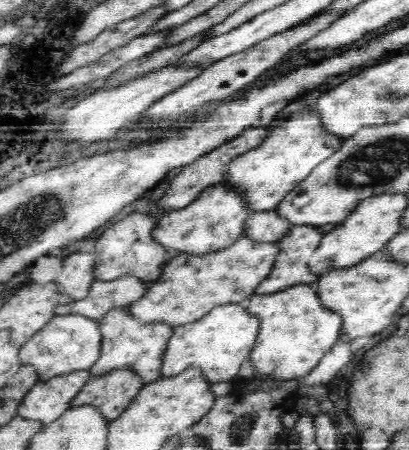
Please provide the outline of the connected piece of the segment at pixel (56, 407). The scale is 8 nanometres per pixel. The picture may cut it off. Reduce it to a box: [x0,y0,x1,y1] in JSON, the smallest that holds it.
[16,370,89,425]

